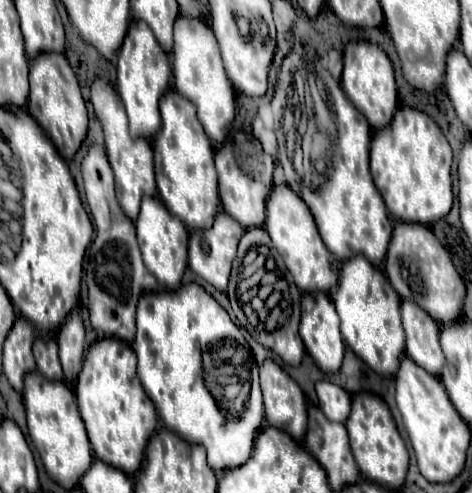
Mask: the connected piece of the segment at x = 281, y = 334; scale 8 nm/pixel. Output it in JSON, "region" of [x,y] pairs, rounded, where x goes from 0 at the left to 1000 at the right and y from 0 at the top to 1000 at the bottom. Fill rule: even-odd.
{"region":[[[625,633],[595,665],[587,665],[578,673],[544,673],[540,669],[540,686],[561,706],[583,710],[600,726],[600,734],[608,734],[617,742],[633,742],[646,702],[642,702],[642,690],[638,690],[629,665],[633,665],[633,641]]]}

